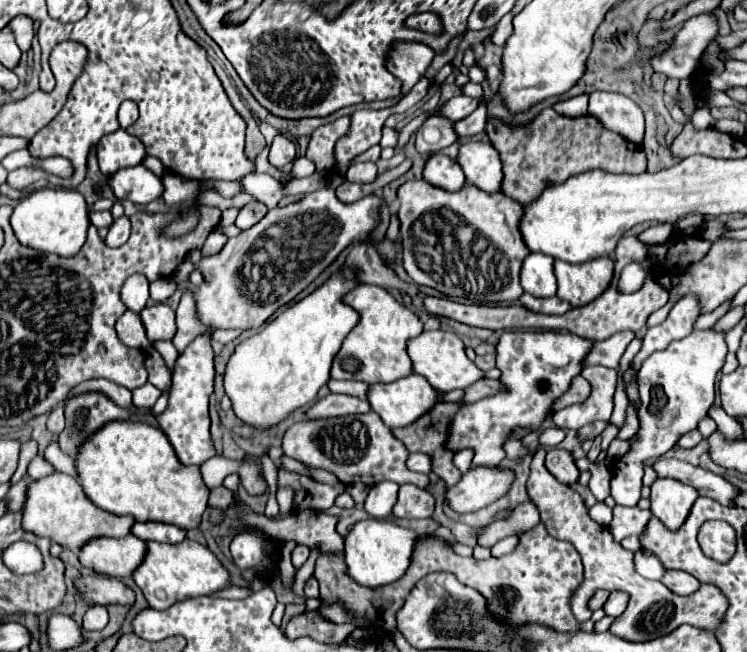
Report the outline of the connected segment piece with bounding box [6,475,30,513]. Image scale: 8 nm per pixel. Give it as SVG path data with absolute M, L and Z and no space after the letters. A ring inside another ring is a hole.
M24 475L24 479L16 485L10 487L8 495L6 495L6 511L8 513L16 513L22 509L24 505L24 493L26 493L26 485L30 485L30 477Z

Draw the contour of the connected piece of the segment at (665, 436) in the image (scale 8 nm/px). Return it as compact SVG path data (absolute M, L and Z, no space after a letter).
M706 329L694 331L688 337L674 341L664 351L652 353L638 371L640 385L640 429L630 443L632 449L616 463L612 477L612 497L618 505L636 507L642 491L644 459L660 457L670 451L678 437L698 427L698 421L708 417L708 409L714 403L716 375L724 365L728 353L726 331Z

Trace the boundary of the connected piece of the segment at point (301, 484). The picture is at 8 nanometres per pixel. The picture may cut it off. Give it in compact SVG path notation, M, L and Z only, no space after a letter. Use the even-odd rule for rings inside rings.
M286 469L278 471L278 483L280 487L292 485L296 489L296 499L294 499L294 509L320 509L326 511L334 505L336 497L342 495L346 491L346 486L341 485L324 485L324 483L316 483L308 477L290 473Z

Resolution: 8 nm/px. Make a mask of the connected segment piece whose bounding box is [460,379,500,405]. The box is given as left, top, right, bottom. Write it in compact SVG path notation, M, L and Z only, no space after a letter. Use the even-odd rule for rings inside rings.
M480 379L474 385L470 385L468 389L464 389L464 397L460 399L462 405L468 403L476 403L482 397L488 397L488 393L496 393L500 389L500 381L498 379Z

